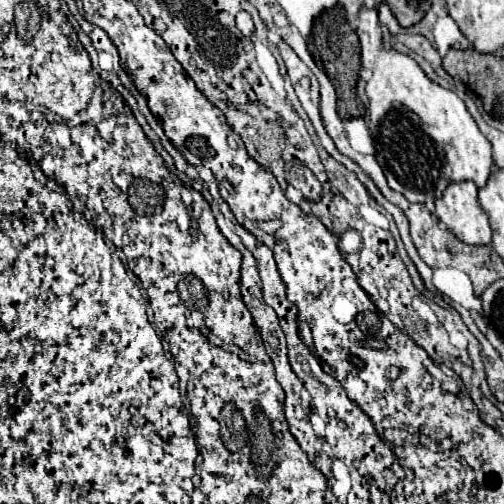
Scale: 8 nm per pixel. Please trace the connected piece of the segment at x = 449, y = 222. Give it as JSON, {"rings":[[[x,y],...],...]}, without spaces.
{"rings":[[[460,181],[460,183],[450,183],[444,189],[444,195],[436,199],[436,215],[438,219],[464,243],[470,245],[488,245],[492,229],[488,225],[488,215],[478,203],[478,187],[472,181]]]}

